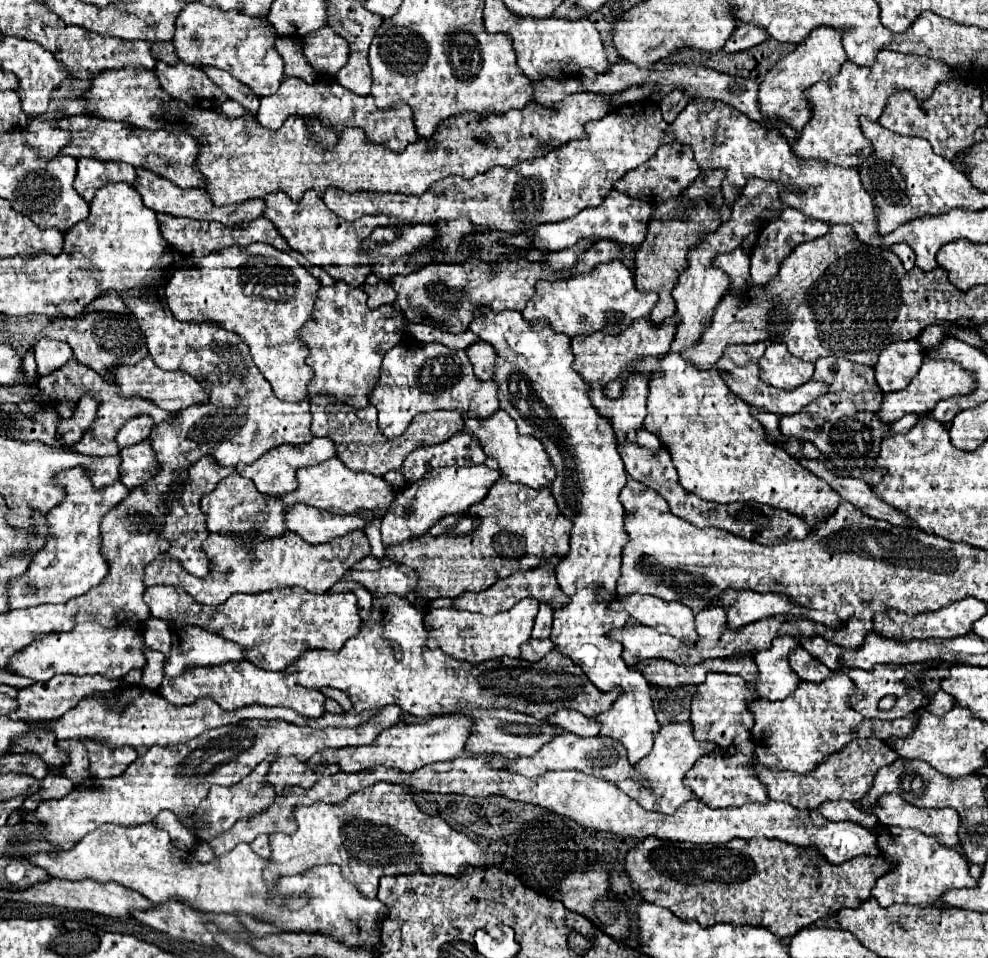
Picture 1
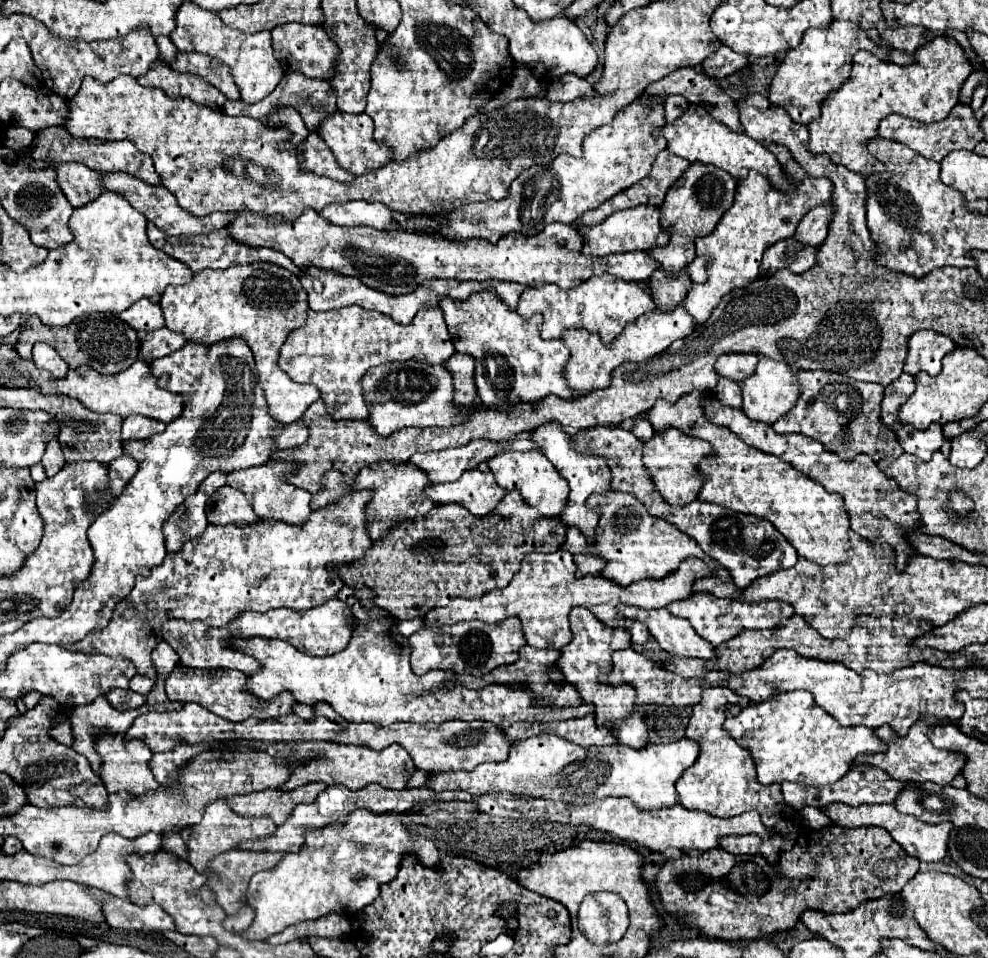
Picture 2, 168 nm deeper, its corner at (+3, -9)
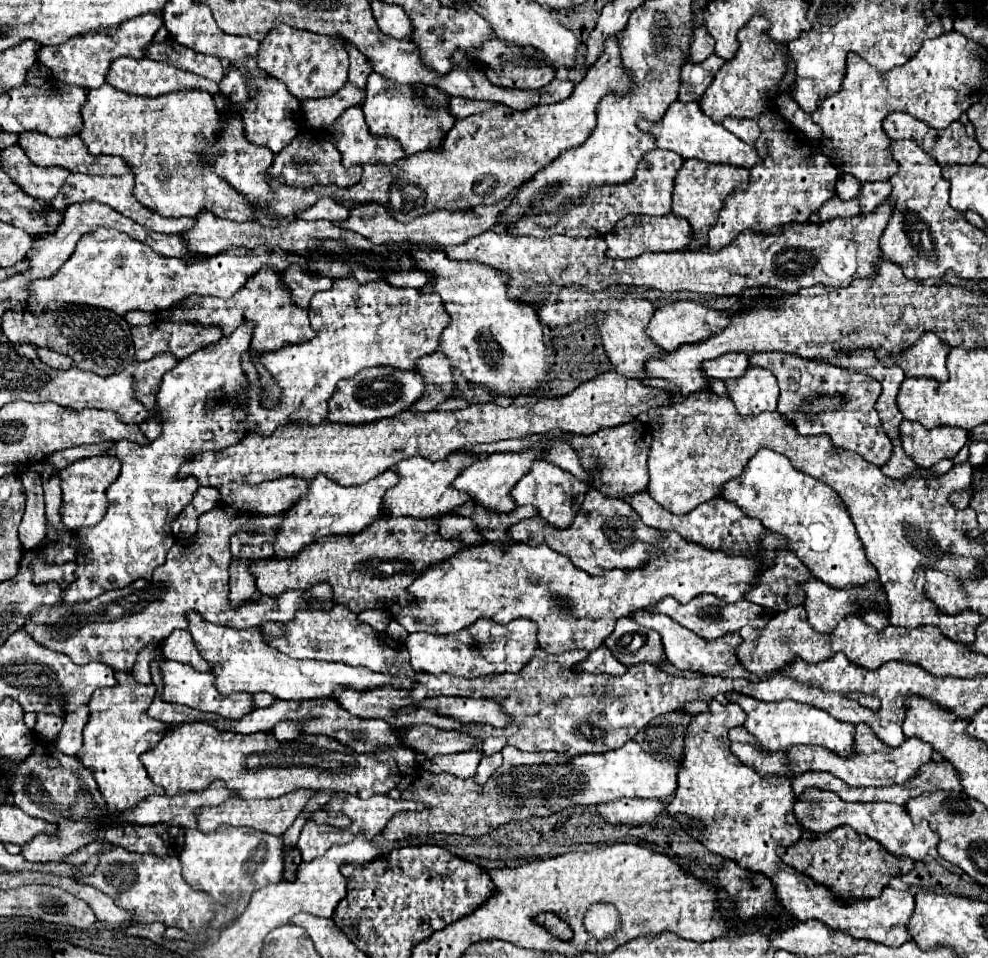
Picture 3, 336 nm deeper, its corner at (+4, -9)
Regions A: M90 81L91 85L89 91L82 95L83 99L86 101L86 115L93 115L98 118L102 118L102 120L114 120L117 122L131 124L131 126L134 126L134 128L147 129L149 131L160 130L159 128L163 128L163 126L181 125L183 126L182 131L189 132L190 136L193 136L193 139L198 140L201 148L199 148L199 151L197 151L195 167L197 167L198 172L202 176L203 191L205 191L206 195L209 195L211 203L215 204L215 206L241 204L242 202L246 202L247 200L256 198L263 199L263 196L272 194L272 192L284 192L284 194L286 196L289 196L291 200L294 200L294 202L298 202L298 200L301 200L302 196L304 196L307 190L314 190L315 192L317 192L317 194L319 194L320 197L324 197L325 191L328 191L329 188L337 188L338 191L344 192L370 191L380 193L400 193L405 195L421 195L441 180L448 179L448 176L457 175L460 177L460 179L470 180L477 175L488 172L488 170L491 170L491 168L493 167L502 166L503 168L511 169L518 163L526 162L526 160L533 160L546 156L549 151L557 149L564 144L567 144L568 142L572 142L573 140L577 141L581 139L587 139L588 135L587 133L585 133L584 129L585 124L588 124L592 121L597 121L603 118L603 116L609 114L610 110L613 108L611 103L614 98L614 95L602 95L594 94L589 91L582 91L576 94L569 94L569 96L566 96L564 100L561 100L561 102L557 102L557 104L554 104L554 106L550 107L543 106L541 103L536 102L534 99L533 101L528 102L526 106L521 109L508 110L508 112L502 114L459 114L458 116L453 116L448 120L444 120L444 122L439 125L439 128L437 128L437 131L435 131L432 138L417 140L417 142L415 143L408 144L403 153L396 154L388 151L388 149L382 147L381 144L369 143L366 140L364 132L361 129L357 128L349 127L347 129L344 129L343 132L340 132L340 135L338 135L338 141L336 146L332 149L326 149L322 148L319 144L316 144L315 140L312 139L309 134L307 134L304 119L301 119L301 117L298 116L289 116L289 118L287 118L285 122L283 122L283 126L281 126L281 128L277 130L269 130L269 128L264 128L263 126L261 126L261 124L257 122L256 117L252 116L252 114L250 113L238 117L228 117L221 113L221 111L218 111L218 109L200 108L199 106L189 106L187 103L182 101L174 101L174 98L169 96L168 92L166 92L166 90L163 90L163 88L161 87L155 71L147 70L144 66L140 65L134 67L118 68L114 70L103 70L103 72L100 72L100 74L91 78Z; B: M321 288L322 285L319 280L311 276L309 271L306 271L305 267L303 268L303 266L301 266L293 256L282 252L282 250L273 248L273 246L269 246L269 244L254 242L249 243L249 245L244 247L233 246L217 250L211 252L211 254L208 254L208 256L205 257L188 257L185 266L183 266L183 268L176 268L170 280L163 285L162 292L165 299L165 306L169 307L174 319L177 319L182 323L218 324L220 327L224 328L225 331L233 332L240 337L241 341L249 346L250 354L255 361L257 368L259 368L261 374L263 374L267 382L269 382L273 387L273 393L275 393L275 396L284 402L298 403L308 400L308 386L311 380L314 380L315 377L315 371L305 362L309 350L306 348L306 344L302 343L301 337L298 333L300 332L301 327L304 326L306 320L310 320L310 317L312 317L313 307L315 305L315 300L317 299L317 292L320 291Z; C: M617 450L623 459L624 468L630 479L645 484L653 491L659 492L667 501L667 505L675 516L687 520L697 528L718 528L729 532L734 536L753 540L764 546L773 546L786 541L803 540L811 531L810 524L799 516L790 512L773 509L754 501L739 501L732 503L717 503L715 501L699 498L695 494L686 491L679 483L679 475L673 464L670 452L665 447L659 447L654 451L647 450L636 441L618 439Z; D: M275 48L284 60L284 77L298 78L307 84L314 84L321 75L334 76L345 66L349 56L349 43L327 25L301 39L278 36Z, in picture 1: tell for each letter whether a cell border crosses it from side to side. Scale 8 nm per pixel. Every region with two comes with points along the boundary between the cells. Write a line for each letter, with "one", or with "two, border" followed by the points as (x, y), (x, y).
A: one
B: one
C: one
D: two, border (301, 39), (302, 54), (308, 63), (321, 74)

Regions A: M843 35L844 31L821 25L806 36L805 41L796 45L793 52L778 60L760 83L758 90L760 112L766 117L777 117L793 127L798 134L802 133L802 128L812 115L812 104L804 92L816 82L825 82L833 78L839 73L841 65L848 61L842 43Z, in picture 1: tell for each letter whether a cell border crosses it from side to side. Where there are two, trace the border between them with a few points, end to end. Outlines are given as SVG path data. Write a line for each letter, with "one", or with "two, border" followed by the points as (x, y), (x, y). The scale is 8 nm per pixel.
A: one

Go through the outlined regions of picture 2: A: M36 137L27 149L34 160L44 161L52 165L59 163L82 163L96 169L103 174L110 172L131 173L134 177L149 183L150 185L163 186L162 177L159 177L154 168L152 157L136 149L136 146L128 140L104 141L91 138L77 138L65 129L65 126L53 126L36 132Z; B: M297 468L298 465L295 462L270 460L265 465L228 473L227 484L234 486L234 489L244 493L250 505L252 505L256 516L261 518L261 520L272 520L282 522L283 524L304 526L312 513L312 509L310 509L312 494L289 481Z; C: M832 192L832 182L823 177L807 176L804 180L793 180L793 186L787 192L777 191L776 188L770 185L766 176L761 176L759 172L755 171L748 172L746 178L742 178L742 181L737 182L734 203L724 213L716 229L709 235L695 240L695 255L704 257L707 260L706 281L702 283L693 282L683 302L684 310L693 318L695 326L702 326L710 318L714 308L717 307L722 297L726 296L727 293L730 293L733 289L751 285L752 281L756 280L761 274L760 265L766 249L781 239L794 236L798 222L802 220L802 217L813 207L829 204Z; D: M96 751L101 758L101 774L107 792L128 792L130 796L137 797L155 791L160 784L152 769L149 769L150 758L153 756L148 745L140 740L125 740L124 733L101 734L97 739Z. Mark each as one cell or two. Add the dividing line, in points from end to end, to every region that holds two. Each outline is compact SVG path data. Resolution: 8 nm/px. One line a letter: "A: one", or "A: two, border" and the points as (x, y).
A: one
B: one
C: one
D: one

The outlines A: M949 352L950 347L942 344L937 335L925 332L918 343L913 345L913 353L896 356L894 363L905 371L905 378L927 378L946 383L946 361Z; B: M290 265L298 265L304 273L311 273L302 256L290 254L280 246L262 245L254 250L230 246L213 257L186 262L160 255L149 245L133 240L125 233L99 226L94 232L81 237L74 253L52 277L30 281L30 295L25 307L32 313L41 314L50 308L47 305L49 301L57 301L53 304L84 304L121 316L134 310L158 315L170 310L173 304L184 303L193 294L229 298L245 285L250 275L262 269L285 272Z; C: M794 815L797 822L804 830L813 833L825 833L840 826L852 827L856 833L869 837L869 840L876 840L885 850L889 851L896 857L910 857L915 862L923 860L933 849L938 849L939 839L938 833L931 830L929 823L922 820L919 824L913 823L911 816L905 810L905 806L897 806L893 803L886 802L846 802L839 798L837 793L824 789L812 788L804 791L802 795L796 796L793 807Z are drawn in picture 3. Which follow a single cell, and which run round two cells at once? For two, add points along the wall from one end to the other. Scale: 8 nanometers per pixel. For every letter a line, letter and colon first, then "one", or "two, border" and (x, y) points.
A: one
B: one
C: one

